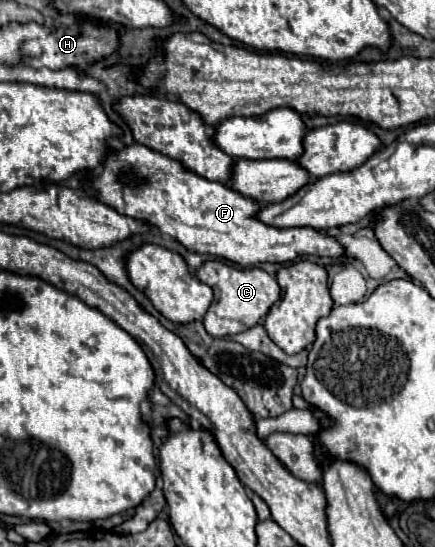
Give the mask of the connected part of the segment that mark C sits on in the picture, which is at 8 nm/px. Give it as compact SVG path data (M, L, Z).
M208 259L198 269L198 279L210 287L214 287L214 303L204 317L204 327L214 337L226 337L242 333L258 323L268 315L270 307L280 299L280 285L276 277L268 275L260 267L238 269L218 259Z

